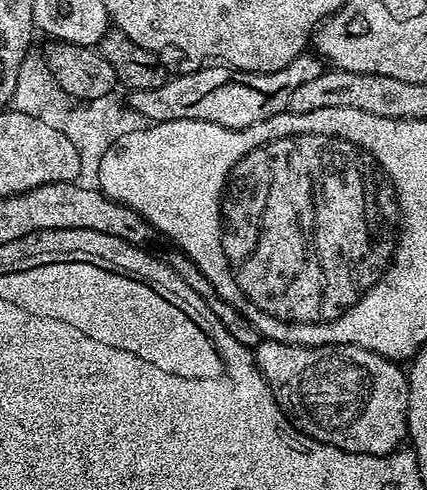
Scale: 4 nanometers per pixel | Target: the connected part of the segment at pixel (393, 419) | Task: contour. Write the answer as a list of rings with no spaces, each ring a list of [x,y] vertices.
[[[264,339],[254,348],[256,367],[268,382],[268,390],[301,435],[334,445],[350,453],[388,455],[405,442],[408,434],[408,376],[399,362],[358,345],[299,347]]]

